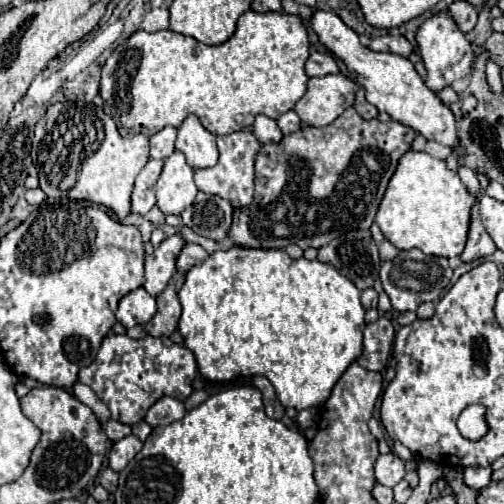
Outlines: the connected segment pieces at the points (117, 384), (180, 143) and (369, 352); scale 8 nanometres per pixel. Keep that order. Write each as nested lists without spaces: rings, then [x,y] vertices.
[[[108,333],[96,359],[78,373],[78,381],[94,389],[100,401],[104,401],[114,421],[124,425],[136,425],[144,419],[146,411],[164,395],[186,401],[194,391],[192,381],[198,375],[194,353],[184,345],[172,343],[168,337],[144,337],[130,339],[128,335]]]
[[[188,115],[178,129],[176,149],[186,155],[192,169],[214,167],[218,163],[216,135],[206,131],[196,115]]]
[[[380,317],[374,323],[368,323],[364,329],[364,353],[358,359],[368,371],[382,371],[390,359],[394,343],[394,327],[390,319]]]

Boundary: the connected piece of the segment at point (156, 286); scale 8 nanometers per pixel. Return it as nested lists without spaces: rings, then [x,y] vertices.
[[[180,235],[168,237],[166,241],[156,247],[152,255],[148,255],[144,262],[144,289],[152,295],[158,297],[164,287],[168,285],[170,277],[176,273],[176,257],[184,245],[184,239]]]

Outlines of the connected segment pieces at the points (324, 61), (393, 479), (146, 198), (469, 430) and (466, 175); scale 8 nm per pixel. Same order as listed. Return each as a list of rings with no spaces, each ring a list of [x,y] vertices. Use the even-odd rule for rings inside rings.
[[[314,51],[310,59],[306,61],[306,73],[308,77],[324,77],[330,73],[340,73],[336,59],[330,53],[318,53]]]
[[[388,453],[388,455],[380,455],[376,459],[376,481],[380,485],[394,487],[398,481],[404,479],[404,475],[406,475],[404,461],[398,455]]]
[[[150,159],[144,165],[144,169],[138,173],[136,183],[134,183],[134,191],[132,191],[132,213],[146,215],[156,205],[154,185],[156,185],[156,179],[162,171],[162,165],[164,165],[164,161]]]
[[[468,405],[458,417],[458,429],[466,439],[482,439],[490,431],[486,423],[486,407],[484,405]]]
[[[460,165],[458,175],[460,175],[462,183],[470,189],[470,193],[472,193],[472,195],[478,195],[478,193],[480,193],[480,183],[478,183],[476,171],[472,171],[472,169],[470,169],[470,167],[466,167],[466,165]]]

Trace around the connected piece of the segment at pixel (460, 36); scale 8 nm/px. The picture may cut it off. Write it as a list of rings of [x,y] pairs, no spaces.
[[[440,11],[436,15],[430,15],[416,31],[416,43],[418,43],[418,51],[420,57],[426,65],[428,77],[426,77],[426,85],[432,91],[440,91],[446,85],[452,85],[452,81],[466,77],[472,71],[472,61],[474,61],[474,51],[472,51],[472,43],[466,39],[466,35],[460,31],[460,27],[456,25],[454,17],[448,11]]]

